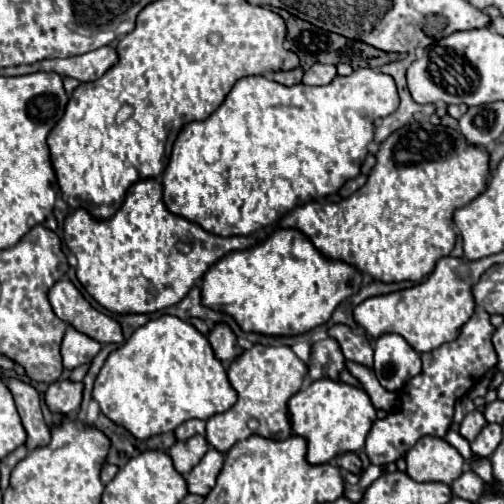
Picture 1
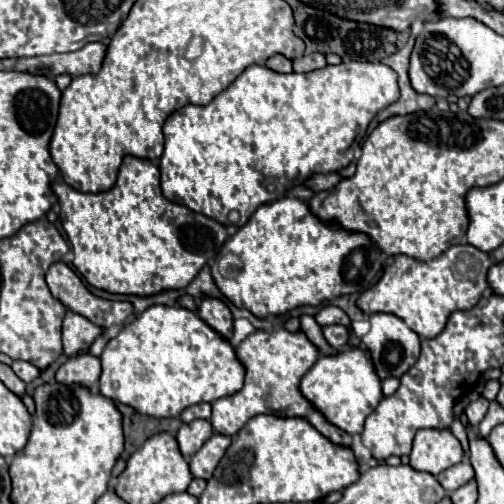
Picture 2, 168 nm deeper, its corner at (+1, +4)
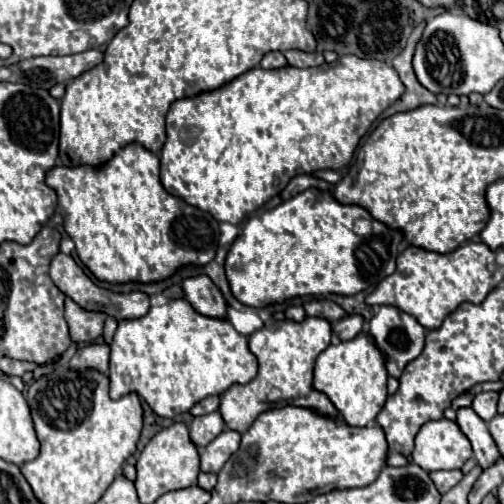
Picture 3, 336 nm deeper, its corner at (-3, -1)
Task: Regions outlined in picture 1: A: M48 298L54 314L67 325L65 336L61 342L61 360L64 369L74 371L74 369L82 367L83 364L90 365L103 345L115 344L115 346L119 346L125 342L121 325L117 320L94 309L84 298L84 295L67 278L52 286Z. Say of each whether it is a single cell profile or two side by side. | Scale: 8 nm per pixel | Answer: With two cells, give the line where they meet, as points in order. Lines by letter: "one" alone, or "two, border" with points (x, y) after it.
A: two, border (67, 325), (71, 325), (102, 345)

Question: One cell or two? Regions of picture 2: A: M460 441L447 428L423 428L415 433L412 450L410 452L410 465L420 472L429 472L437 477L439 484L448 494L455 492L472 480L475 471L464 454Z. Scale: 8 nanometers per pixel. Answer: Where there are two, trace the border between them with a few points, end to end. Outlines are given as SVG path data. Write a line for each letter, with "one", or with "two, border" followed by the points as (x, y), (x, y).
A: two, border (466, 459), (447, 467), (435, 475)

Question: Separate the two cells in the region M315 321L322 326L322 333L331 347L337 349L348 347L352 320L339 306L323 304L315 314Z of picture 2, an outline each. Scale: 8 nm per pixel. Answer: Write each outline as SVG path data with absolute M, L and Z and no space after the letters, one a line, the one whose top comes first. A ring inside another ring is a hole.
M329 303L323 304L322 308L315 314L315 321L319 326L328 326L330 324L341 324L350 327L352 320L341 310L339 306L330 305Z
M330 324L322 327L322 333L331 347L346 348L350 343L350 327Z

